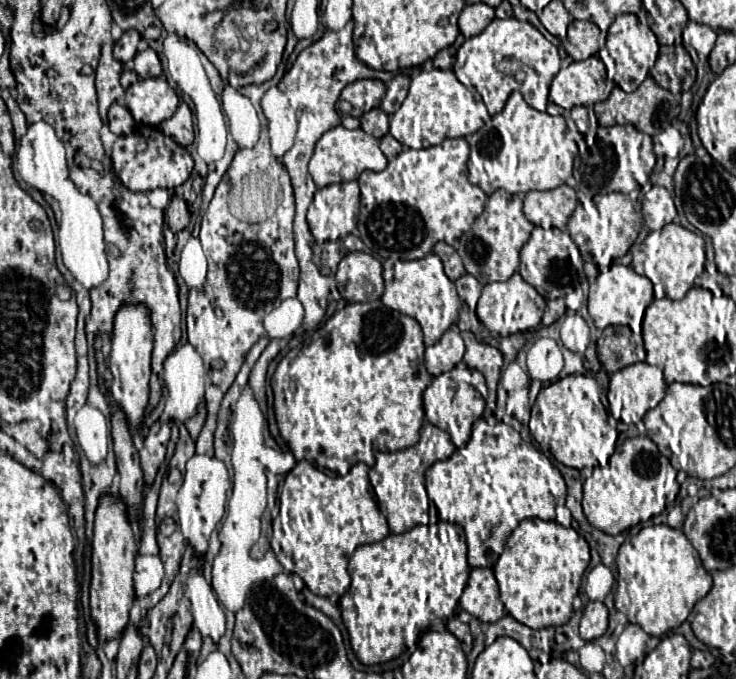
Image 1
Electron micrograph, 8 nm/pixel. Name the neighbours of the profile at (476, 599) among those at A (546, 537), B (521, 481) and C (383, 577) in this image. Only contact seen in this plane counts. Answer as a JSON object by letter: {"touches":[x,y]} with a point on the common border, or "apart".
{"A":{"touches":[498,586]},"B":{"touches":[481,567]},"C":{"touches":[464,587]}}

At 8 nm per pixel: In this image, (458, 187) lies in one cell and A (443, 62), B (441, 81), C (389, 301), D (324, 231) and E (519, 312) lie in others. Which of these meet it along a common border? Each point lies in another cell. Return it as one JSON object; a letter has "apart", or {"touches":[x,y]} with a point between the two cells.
{"A":"apart","B":{"touches":[435,144]},"C":{"touches":[413,259]},"D":{"touches":[359,202]},"E":"apart"}

